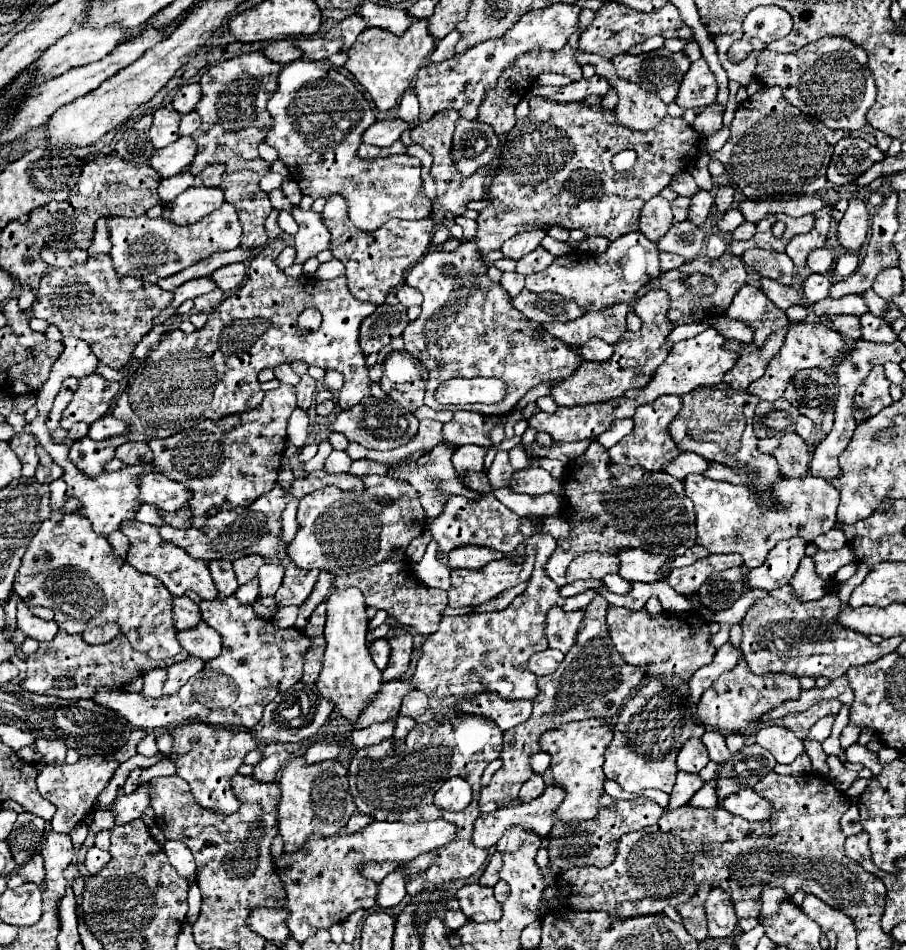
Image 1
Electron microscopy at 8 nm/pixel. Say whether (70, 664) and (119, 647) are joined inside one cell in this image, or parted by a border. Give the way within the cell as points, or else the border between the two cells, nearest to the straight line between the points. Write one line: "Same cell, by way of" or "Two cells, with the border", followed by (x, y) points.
Same cell, by way of (71, 663)

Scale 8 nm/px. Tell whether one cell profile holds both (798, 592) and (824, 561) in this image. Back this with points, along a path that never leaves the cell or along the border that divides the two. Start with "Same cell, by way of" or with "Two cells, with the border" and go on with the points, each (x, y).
Two cells, with the border (812, 554), (812, 561), (815, 563), (815, 572), (817, 573), (817, 576), (819, 576), (819, 578), (822, 578), (823, 580), (834, 579)

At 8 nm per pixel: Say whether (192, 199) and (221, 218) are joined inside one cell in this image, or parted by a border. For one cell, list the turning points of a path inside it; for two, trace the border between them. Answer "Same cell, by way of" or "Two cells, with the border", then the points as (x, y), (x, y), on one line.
Two cells, with the border (161, 217), (178, 225), (194, 224), (202, 220), (207, 214), (211, 214), (211, 212), (220, 208), (226, 201)

